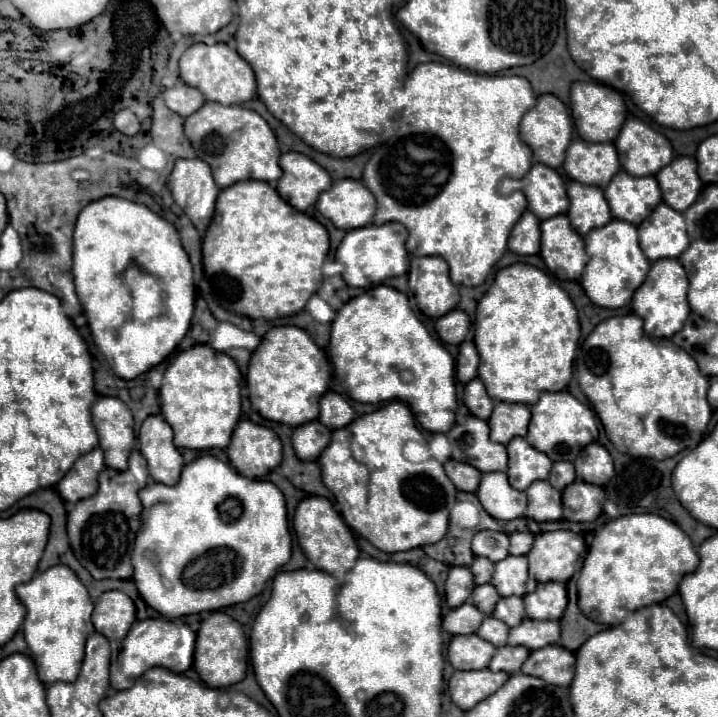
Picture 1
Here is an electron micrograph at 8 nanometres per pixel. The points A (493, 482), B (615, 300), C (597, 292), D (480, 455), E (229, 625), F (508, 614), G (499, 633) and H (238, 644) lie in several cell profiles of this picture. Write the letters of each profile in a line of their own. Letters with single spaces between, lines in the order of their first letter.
A
B C
D
E H
F
G

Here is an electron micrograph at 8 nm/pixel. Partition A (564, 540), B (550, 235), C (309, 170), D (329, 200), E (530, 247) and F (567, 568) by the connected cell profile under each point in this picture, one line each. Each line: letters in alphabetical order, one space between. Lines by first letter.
A F
B
C
D
E

